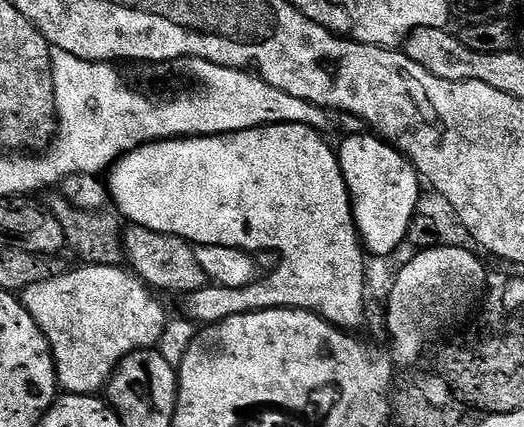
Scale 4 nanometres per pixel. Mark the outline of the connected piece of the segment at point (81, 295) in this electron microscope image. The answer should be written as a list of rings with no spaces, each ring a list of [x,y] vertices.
[[[83,264],[78,267],[72,272],[60,271],[45,282],[29,286],[21,293],[21,299],[25,310],[29,310],[41,334],[45,334],[49,342],[51,357],[55,359],[55,379],[58,387],[73,396],[89,396],[98,393],[106,385],[115,372],[115,367],[129,353],[158,345],[169,313],[166,306],[158,300],[160,297],[126,267],[100,264]]]

